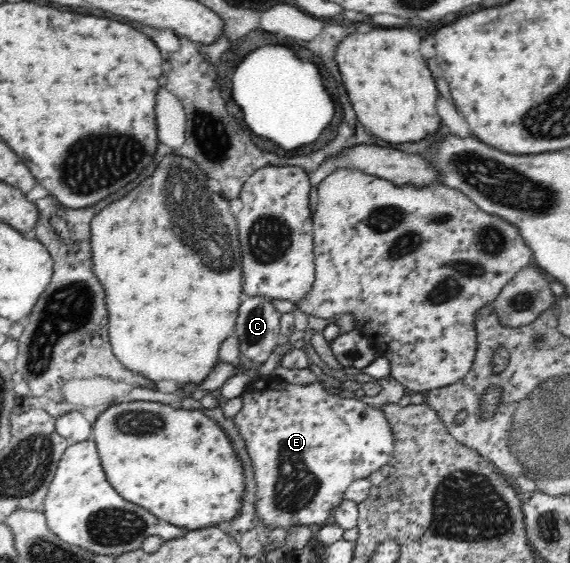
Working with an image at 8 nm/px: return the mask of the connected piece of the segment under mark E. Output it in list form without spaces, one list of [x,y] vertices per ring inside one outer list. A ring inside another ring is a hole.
[[[260,377],[250,381],[240,397],[242,408],[232,420],[245,441],[245,450],[251,460],[253,473],[250,477],[255,481],[253,514],[263,526],[287,530],[296,525],[325,523],[331,511],[341,503],[343,491],[357,479],[385,466],[393,455],[392,429],[379,408],[370,407],[357,398],[330,394],[317,382],[303,387]]]

